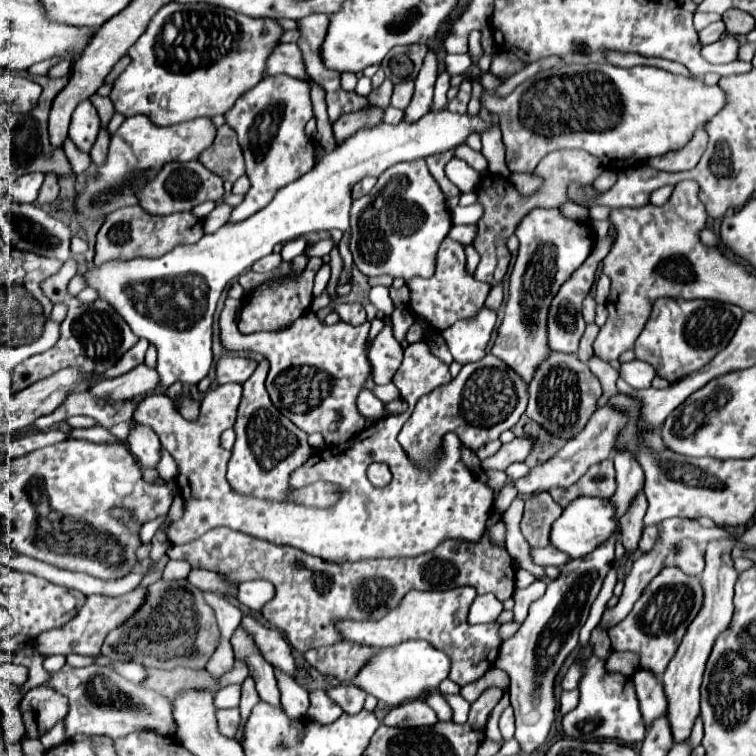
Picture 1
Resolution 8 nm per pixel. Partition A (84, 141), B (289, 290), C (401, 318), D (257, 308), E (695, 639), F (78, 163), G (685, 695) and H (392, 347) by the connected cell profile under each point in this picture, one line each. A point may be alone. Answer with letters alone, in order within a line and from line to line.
A
B D
C
E G
F
H

